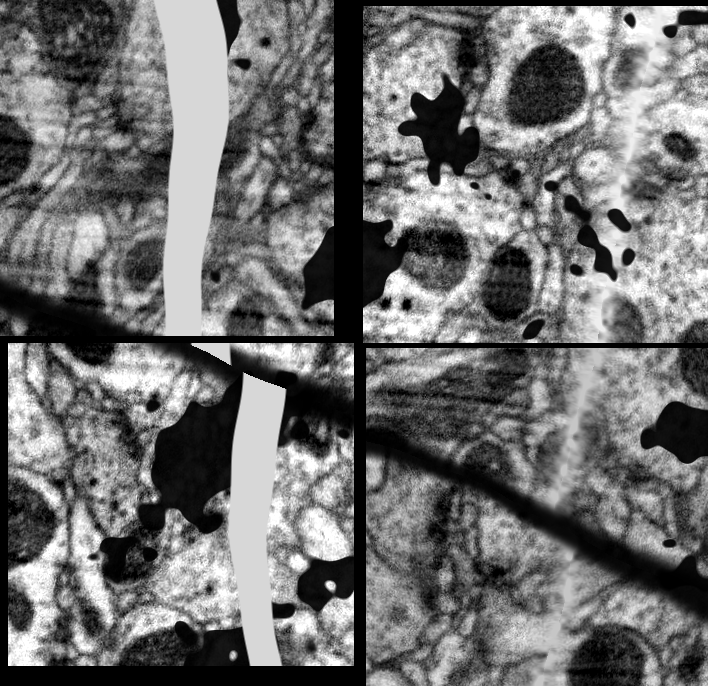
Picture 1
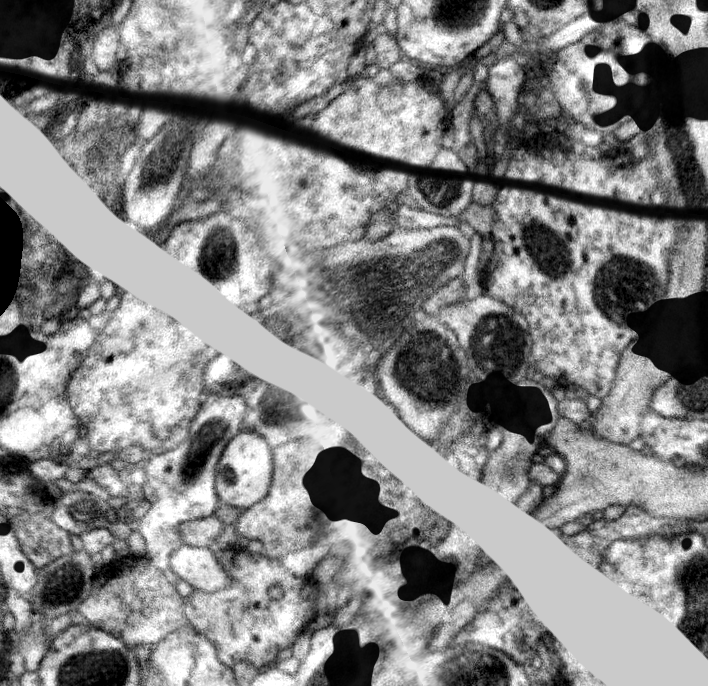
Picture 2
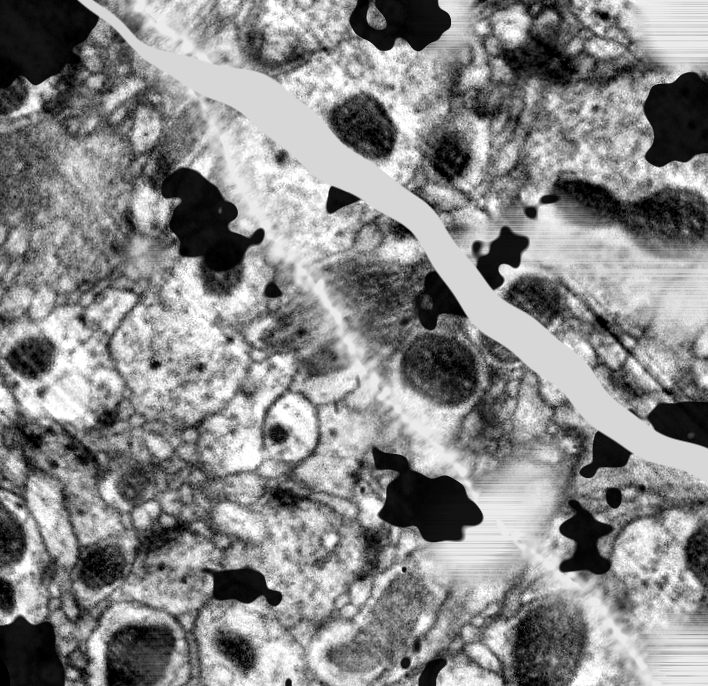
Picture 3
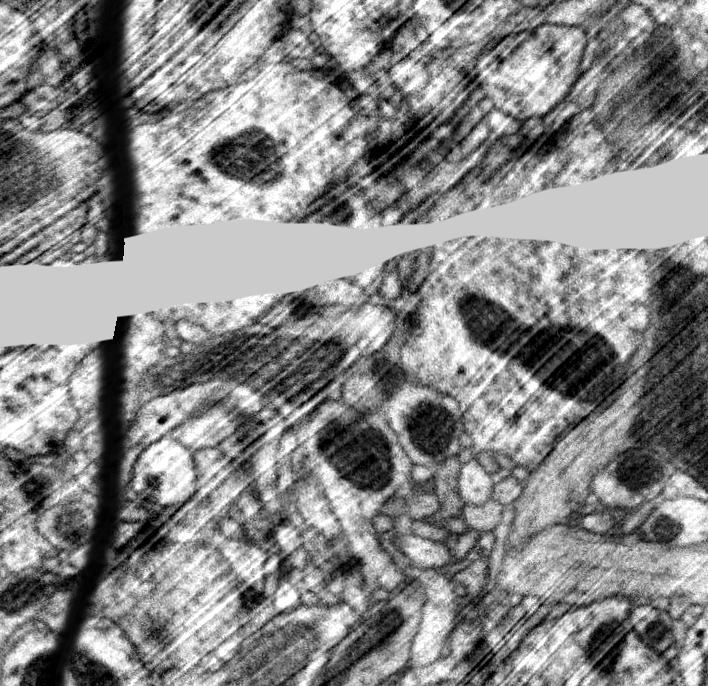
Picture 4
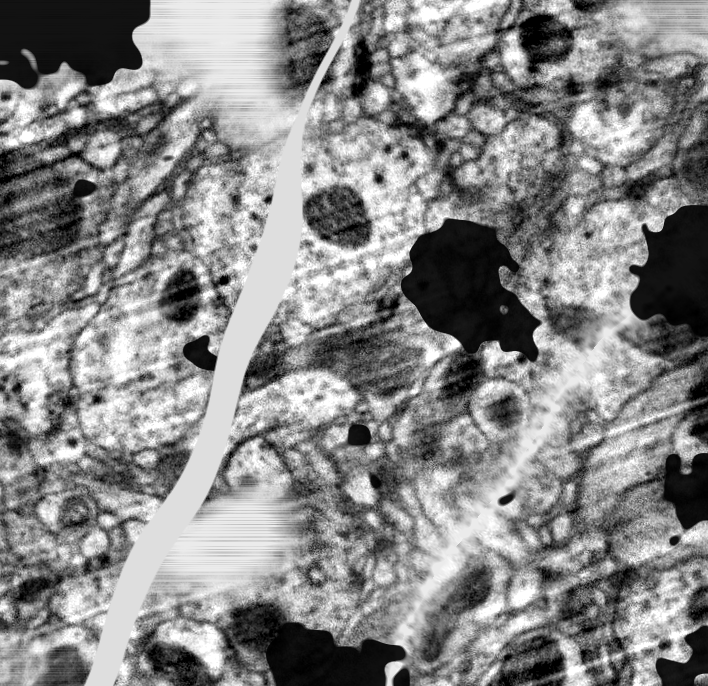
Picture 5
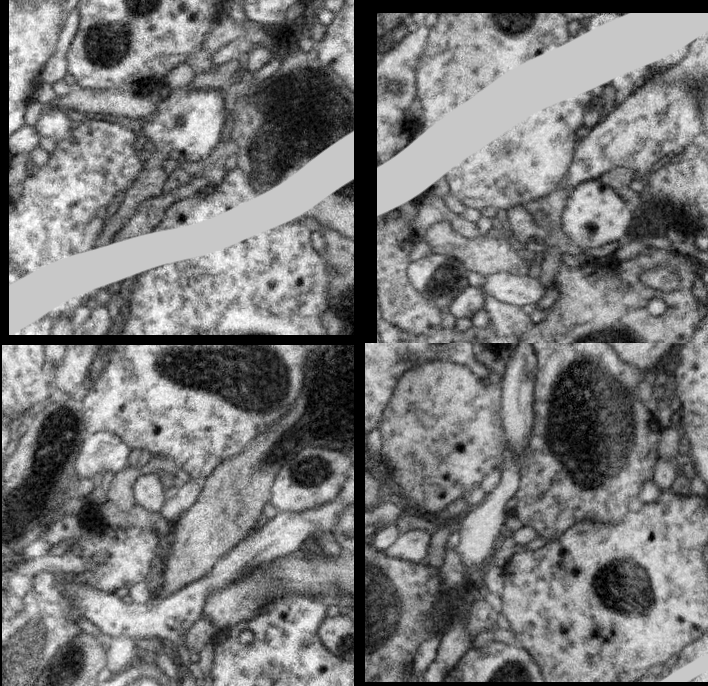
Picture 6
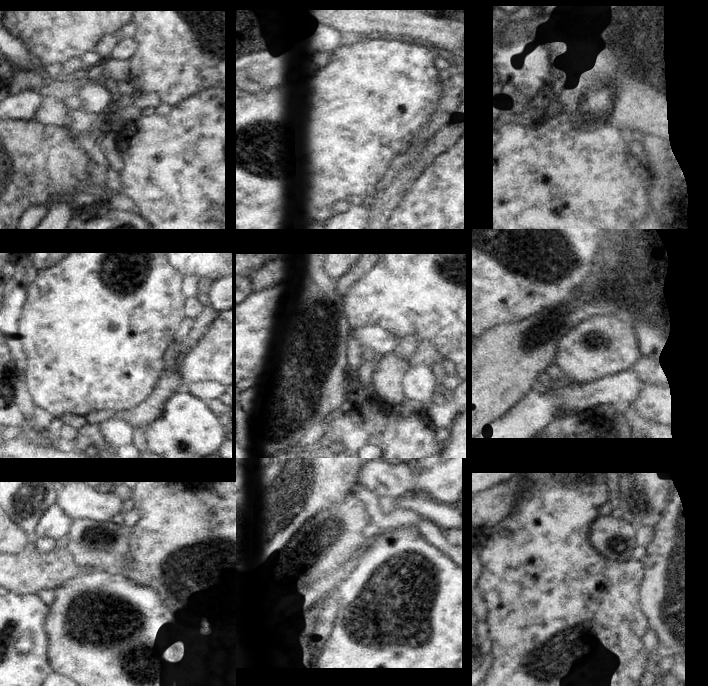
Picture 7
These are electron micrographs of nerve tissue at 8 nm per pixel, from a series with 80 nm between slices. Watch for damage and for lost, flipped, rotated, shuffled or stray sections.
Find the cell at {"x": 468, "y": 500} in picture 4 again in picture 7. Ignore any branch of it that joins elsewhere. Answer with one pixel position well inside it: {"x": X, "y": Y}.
{"x": 419, "y": 386}

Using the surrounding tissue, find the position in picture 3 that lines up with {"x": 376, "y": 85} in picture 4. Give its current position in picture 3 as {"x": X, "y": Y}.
{"x": 474, "y": 35}

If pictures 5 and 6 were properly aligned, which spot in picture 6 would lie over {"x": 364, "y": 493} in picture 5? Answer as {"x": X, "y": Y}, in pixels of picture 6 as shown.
{"x": 701, "y": 225}

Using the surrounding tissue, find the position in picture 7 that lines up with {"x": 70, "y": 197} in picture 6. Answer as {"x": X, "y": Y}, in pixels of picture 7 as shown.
{"x": 344, "y": 118}

